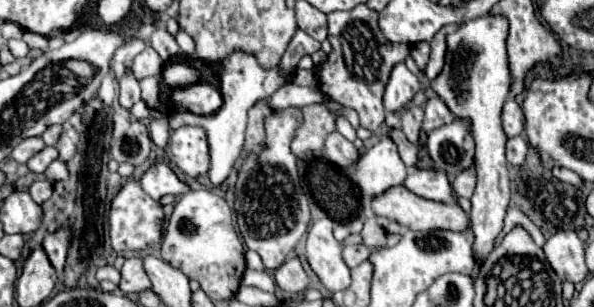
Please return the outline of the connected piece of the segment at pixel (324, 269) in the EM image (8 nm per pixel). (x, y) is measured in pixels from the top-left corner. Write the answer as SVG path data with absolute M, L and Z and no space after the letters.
M327 215L312 219L307 237L307 261L329 291L345 291L351 285L349 267L341 259L341 243L333 237L334 221Z

